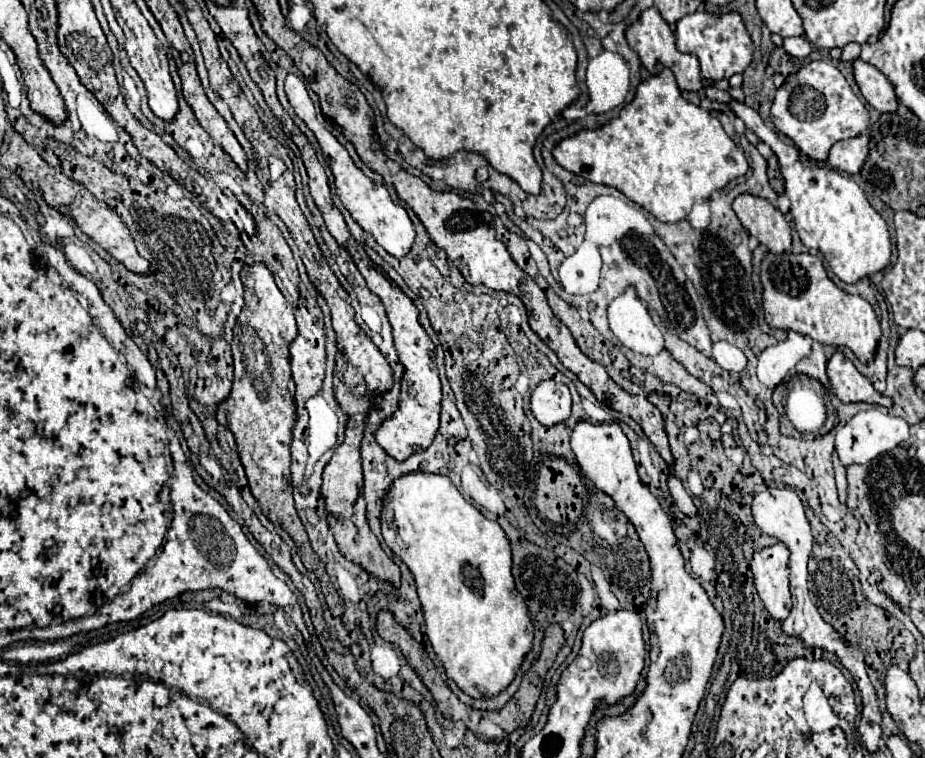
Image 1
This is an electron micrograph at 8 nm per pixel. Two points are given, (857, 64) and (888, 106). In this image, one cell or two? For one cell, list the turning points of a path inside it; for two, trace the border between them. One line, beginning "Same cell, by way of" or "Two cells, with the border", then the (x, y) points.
Same cell, by way of (885, 106)

